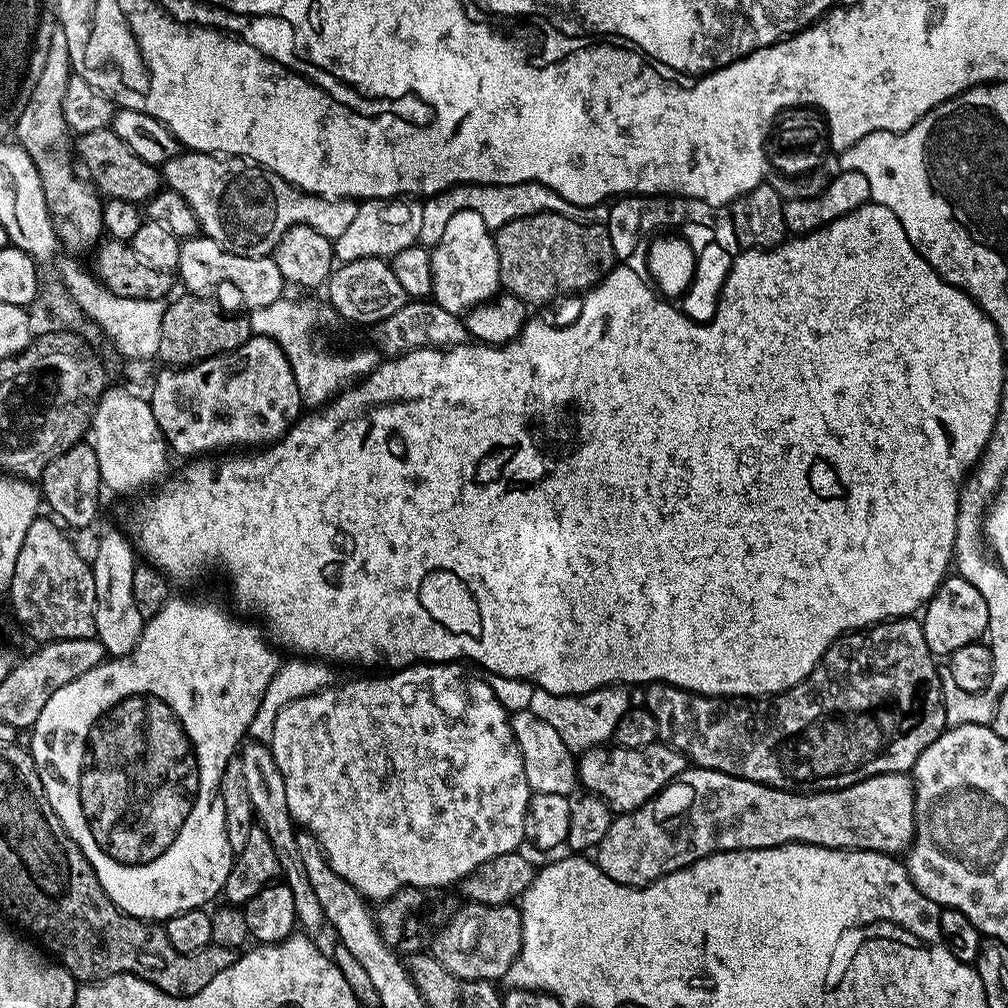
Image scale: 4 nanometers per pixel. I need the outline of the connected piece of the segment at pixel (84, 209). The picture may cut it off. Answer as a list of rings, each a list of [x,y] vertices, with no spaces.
[[[58,26],[51,35],[46,66],[43,67],[42,74],[39,75],[38,84],[35,86],[30,100],[19,109],[20,117],[14,129],[14,140],[15,143],[26,150],[26,154],[30,154],[30,158],[42,178],[42,190],[46,194],[46,204],[52,215],[52,221],[56,224],[57,241],[63,247],[65,244],[68,250],[71,250],[73,253],[81,254],[80,252],[86,251],[87,248],[89,250],[95,249],[105,235],[104,218],[102,216],[104,206],[100,193],[92,187],[91,183],[83,175],[80,175],[80,177],[72,173],[74,158],[70,153],[70,140],[68,144],[70,133],[66,126],[66,118],[62,118],[62,98],[66,98],[66,86],[68,85],[68,77],[71,72],[72,59],[66,46],[66,34]]]

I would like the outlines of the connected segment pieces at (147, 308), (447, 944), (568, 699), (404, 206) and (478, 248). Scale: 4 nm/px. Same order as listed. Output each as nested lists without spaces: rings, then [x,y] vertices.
[[[68,254],[68,257],[64,261],[61,259],[60,264],[60,276],[58,276],[59,283],[63,284],[67,291],[74,298],[74,302],[80,307],[81,313],[85,317],[88,316],[94,323],[98,324],[102,331],[112,339],[113,344],[117,350],[124,355],[124,358],[133,360],[146,360],[151,361],[153,357],[157,355],[159,350],[159,335],[162,327],[162,316],[166,307],[164,300],[143,300],[142,298],[122,298],[121,296],[114,296],[99,279],[91,271],[83,272],[80,269],[80,264],[76,260],[77,257],[72,254]]]
[[[465,903],[448,920],[448,925],[431,937],[430,955],[450,974],[467,980],[500,982],[505,979],[510,966],[518,958],[522,946],[522,918],[519,907]]]
[[[609,686],[596,688],[584,696],[559,696],[533,687],[528,711],[538,714],[542,722],[554,726],[554,731],[562,737],[562,742],[566,742],[572,753],[583,754],[589,748],[607,745],[615,737],[618,722],[622,722],[630,707],[630,701],[624,692],[627,691],[623,687]]]
[[[416,198],[363,201],[350,227],[334,242],[335,259],[349,264],[358,258],[391,258],[407,247],[416,246],[422,234],[423,209],[423,203]]]
[[[462,210],[458,214],[454,214],[454,218],[450,218],[450,222],[446,225],[446,231],[442,234],[442,238],[436,244],[431,245],[430,253],[432,260],[432,290],[430,296],[434,303],[442,306],[442,310],[450,310],[450,314],[460,316],[470,311],[471,308],[477,308],[480,304],[487,304],[501,291],[496,241],[487,222],[484,221],[482,212]]]

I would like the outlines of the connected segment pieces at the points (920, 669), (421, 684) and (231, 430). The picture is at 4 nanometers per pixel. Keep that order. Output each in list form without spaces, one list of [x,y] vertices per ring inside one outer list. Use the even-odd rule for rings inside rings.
[[[901,618],[899,620],[885,620],[883,624],[874,624],[870,628],[862,628],[859,632],[849,632],[833,642],[826,654],[814,666],[814,670],[805,680],[798,682],[785,692],[778,692],[774,696],[749,698],[747,696],[734,696],[721,698],[718,696],[701,696],[699,692],[688,692],[684,688],[675,688],[673,684],[647,685],[648,692],[642,700],[643,707],[654,714],[654,722],[658,722],[660,740],[668,747],[676,749],[683,754],[685,761],[691,762],[697,768],[709,768],[715,772],[725,772],[743,780],[753,780],[771,788],[781,788],[787,792],[829,792],[835,788],[845,788],[854,782],[862,782],[878,774],[891,772],[911,773],[912,767],[918,758],[932,742],[938,739],[948,724],[948,710],[944,702],[946,688],[940,685],[942,672],[936,669],[937,657],[932,655],[930,646],[926,646],[926,634],[923,623],[916,618]]]
[[[417,662],[388,674],[392,676],[372,676],[369,680],[352,680],[349,684],[340,685],[337,683],[335,686],[323,688],[320,692],[298,698],[290,702],[290,706],[282,706],[282,714],[278,714],[278,719],[274,722],[270,747],[274,754],[274,762],[282,774],[282,782],[286,782],[286,806],[292,815],[293,824],[318,838],[324,857],[330,862],[330,866],[369,901],[386,901],[403,887],[431,890],[430,888],[444,888],[447,884],[459,885],[460,881],[466,879],[475,868],[490,862],[498,855],[515,852],[525,843],[524,827],[530,789],[522,766],[522,754],[512,733],[512,721],[500,718],[492,732],[492,726],[486,716],[488,714],[486,708],[490,706],[488,704],[476,706],[478,696],[470,694],[478,690],[472,688],[472,684],[480,681],[481,677],[470,674],[464,668],[467,667],[460,662],[447,664]],[[464,686],[468,686],[466,706],[462,704]]]
[[[253,334],[244,345],[238,346],[238,348],[234,349],[232,352],[222,353],[220,356],[208,357],[188,367],[164,366],[161,367],[160,370],[161,372],[156,376],[156,381],[154,381],[155,376],[151,381],[151,384],[153,384],[150,403],[154,410],[154,422],[158,422],[158,426],[164,435],[165,442],[175,455],[177,452],[180,456],[188,456],[187,458],[204,458],[209,454],[219,453],[216,452],[219,448],[228,448],[224,450],[256,450],[261,446],[267,446],[276,443],[278,440],[283,440],[288,429],[291,428],[302,415],[302,401],[300,398],[300,391],[298,390],[298,382],[294,382],[294,370],[286,358],[286,354],[278,346],[278,342],[274,342],[265,336]]]

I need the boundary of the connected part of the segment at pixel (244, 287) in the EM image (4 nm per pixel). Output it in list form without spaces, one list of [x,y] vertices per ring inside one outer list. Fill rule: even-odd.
[[[197,234],[181,239],[178,254],[178,280],[185,284],[189,293],[204,294],[207,288],[216,288],[219,284],[233,284],[240,300],[248,310],[270,306],[270,302],[281,299],[285,295],[286,282],[282,278],[282,270],[278,270],[272,256],[246,258],[234,254],[214,242],[209,236]]]

